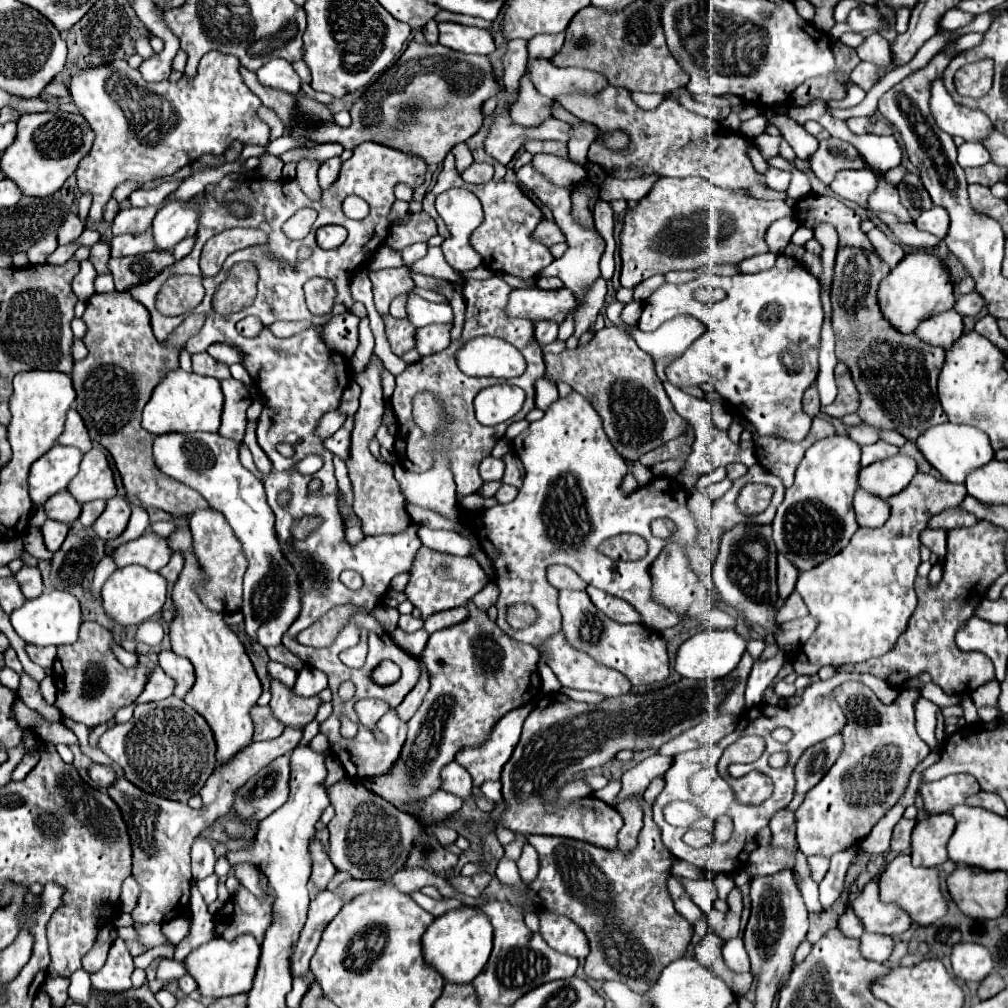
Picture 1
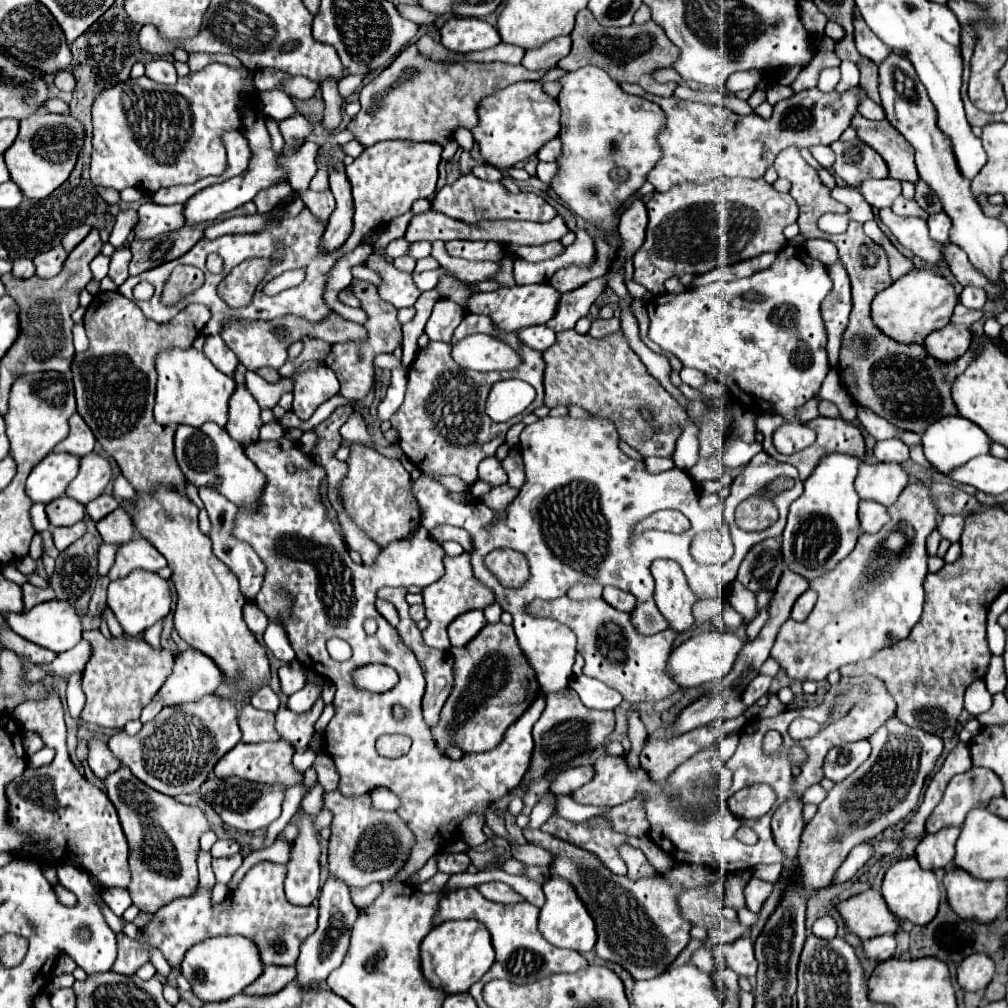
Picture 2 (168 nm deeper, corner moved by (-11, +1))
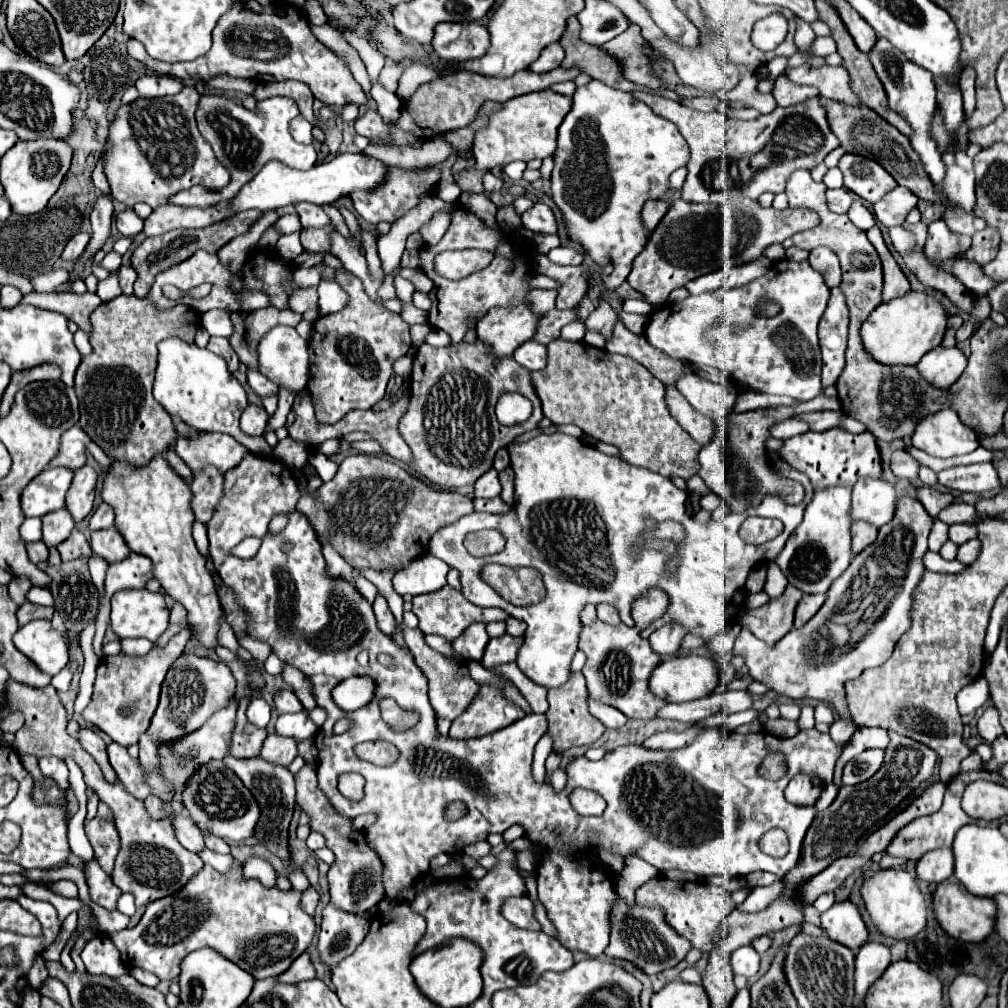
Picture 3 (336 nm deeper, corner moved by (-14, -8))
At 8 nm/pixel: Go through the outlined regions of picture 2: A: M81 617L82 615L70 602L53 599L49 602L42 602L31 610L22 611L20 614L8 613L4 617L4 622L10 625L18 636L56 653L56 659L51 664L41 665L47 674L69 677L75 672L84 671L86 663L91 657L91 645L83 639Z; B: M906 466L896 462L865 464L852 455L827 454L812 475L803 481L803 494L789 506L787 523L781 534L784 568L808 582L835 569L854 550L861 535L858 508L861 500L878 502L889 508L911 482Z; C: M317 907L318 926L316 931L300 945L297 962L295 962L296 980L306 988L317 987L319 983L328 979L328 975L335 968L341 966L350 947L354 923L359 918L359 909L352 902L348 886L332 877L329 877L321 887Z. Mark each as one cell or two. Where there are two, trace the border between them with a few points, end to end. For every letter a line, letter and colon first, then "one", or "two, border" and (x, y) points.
A: two, border (82, 639), (73, 647), (56, 654)
B: two, border (861, 462), (857, 467), (857, 474), (853, 482), (855, 493), (861, 499)
C: one

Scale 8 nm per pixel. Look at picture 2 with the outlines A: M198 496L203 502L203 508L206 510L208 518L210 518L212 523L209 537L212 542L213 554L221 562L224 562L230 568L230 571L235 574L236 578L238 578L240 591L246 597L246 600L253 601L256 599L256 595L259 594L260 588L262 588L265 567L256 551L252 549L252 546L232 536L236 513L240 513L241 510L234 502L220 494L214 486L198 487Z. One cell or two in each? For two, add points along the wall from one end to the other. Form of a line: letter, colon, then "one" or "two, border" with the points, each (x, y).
A: one

